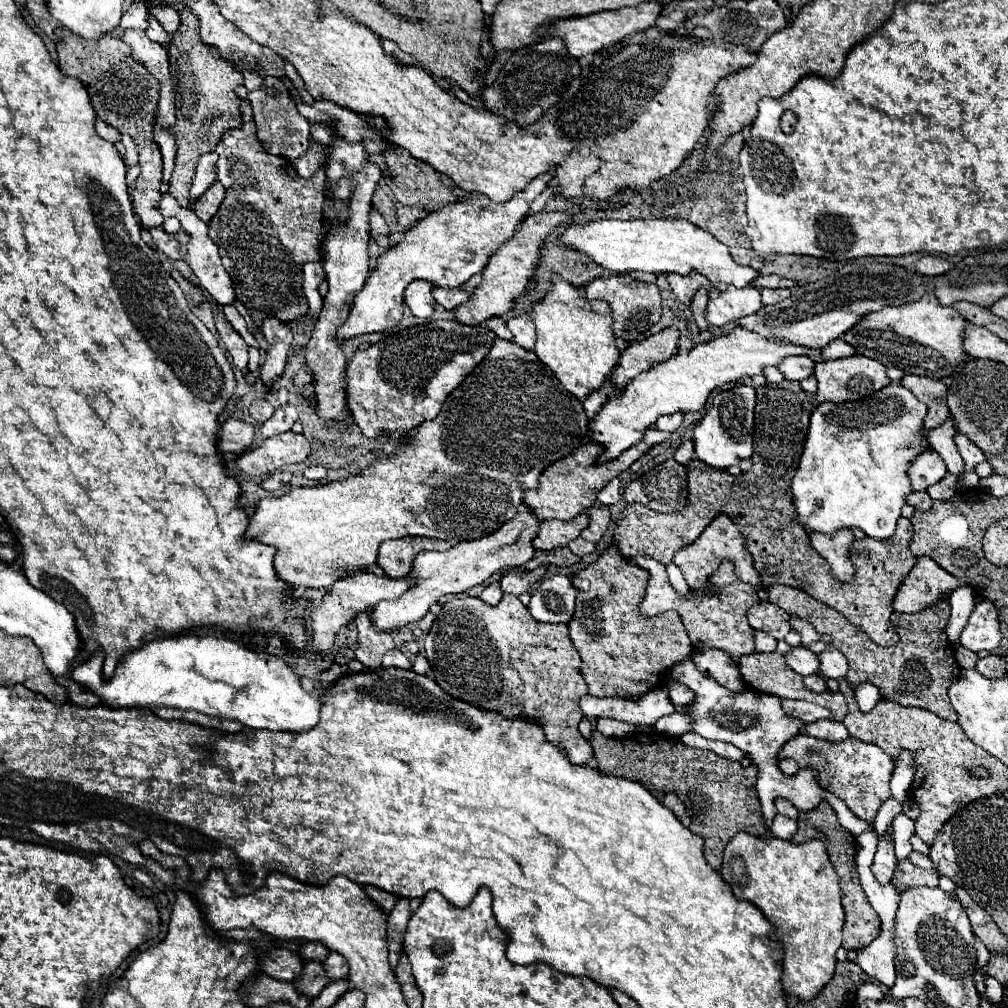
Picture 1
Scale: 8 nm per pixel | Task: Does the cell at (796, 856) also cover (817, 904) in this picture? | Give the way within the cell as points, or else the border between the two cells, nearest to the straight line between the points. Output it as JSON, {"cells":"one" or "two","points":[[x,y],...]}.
{"cells":"one","points":[[802,886]]}

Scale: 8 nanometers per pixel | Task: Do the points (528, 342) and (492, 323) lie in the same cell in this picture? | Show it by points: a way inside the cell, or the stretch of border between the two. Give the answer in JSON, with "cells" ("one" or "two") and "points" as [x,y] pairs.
{"cells":"two","points":[[505,323],[506,327],[508,327],[508,329],[512,332],[513,340]]}

